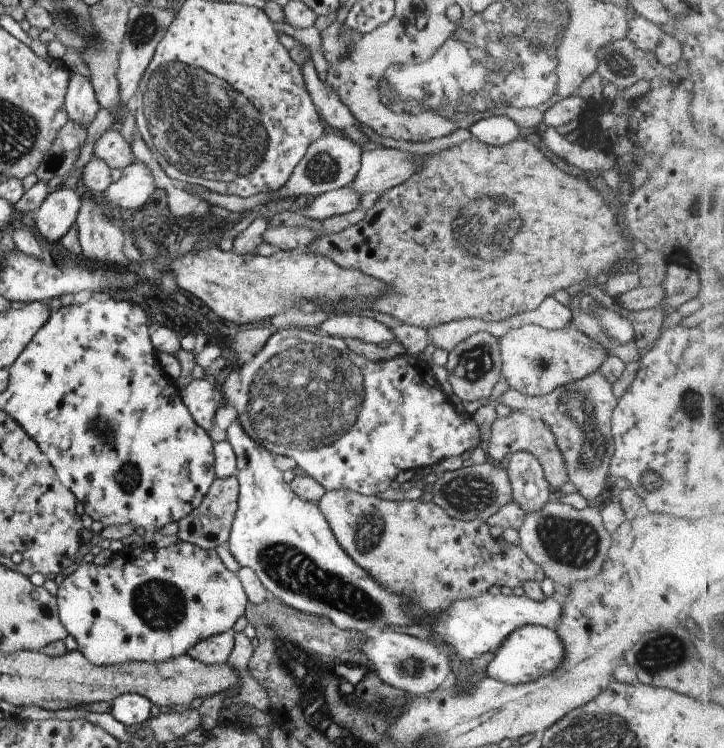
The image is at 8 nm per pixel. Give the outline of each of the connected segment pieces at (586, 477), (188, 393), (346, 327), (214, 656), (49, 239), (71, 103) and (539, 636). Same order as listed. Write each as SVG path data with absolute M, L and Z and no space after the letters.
M595 371L575 382L558 386L555 390L551 390L549 394L539 397L521 395L515 389L509 389L492 402L494 406L499 403L509 406L511 411L521 412L521 414L527 412L532 418L537 417L544 421L550 428L557 448L563 456L568 482L575 486L577 493L585 498L590 505L595 504L595 498L601 494L601 490L610 484L608 463L611 454L613 454L610 420L615 404L617 404L617 399L611 393L611 384L599 372Z
M191 379L180 390L180 397L189 411L191 418L205 432L209 432L211 424L215 421L213 415L222 401L215 400L215 388L205 379Z
M334 315L319 324L315 331L341 340L349 338L374 345L395 340L390 328L379 324L377 320L362 316Z
M231 631L215 634L200 640L192 646L185 654L201 664L225 664L228 661L231 649L233 648L233 636Z
M70 181L65 189L47 194L41 206L33 212L36 230L49 245L61 240L65 232L74 226L81 204L79 195L74 181Z
M69 72L69 84L64 96L64 109L68 119L87 128L100 109L89 77Z
M527 625L513 630L493 654L486 667L487 677L507 684L527 684L551 674L561 664L563 644L554 629L541 625Z

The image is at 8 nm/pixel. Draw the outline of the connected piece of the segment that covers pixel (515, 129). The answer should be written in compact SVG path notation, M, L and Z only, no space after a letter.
M506 115L481 118L468 131L473 139L489 146L501 146L519 138L519 127Z

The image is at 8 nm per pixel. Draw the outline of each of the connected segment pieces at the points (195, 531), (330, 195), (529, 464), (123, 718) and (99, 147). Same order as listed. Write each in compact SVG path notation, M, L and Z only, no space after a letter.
M234 475L227 478L214 477L203 500L189 514L177 521L177 538L209 551L228 540L233 515L236 514L238 482Z
M351 186L341 187L337 190L318 194L307 206L301 210L301 215L323 220L329 216L337 216L337 214L347 214L349 211L359 207L359 197L357 190L353 190Z
M525 451L512 453L506 470L513 501L525 514L541 510L555 495L533 454Z
M127 693L109 701L109 714L128 730L141 726L149 717L151 702L139 694Z
M117 126L107 129L93 144L93 156L102 160L107 168L125 168L136 160L129 144L123 140Z

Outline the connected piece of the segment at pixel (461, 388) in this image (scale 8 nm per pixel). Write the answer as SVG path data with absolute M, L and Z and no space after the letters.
M487 331L472 334L448 352L444 366L453 395L461 402L475 402L481 398L488 398L501 376L498 338L491 336Z

